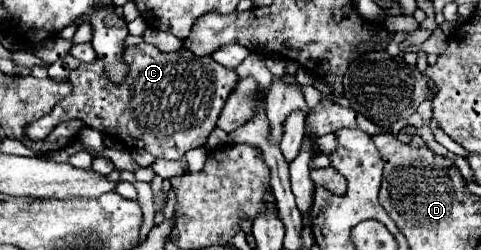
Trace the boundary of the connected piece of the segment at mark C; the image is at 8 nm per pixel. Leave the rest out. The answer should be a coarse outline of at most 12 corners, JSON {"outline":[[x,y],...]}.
{"outline":[[128,47],[126,81],[100,59],[24,127],[62,115],[128,149],[182,159],[216,127],[236,71],[186,49]]}

